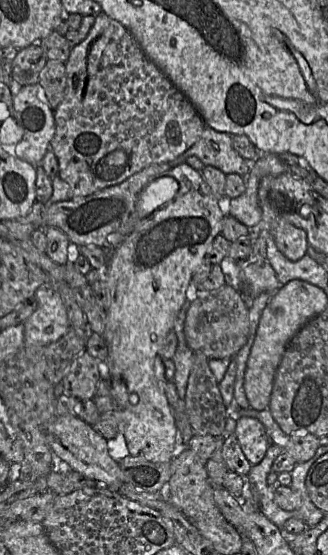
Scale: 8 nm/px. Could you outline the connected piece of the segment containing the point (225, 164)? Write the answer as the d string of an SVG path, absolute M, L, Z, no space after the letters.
M208 126L205 127L201 138L186 152L180 155L177 159L172 162L167 162L172 167L185 163L186 159L190 156L198 157L205 166L213 166L220 169L223 173L231 174L235 173L245 178L250 172L252 167L252 161L248 161L241 157L232 145L232 136L228 133L218 132Z

